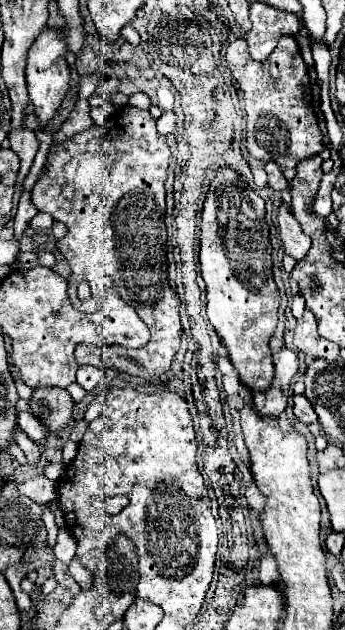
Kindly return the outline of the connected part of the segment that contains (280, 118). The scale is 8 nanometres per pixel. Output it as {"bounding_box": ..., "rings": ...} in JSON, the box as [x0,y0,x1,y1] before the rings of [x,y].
{"bounding_box":[228,35,324,167],"rings":[[[286,35],[264,63],[250,57],[244,39],[228,45],[228,67],[238,81],[246,103],[246,143],[250,155],[270,161],[276,155],[278,167],[294,167],[306,157],[314,157],[324,149],[318,117],[312,107],[308,67],[302,59],[296,37]]]}

